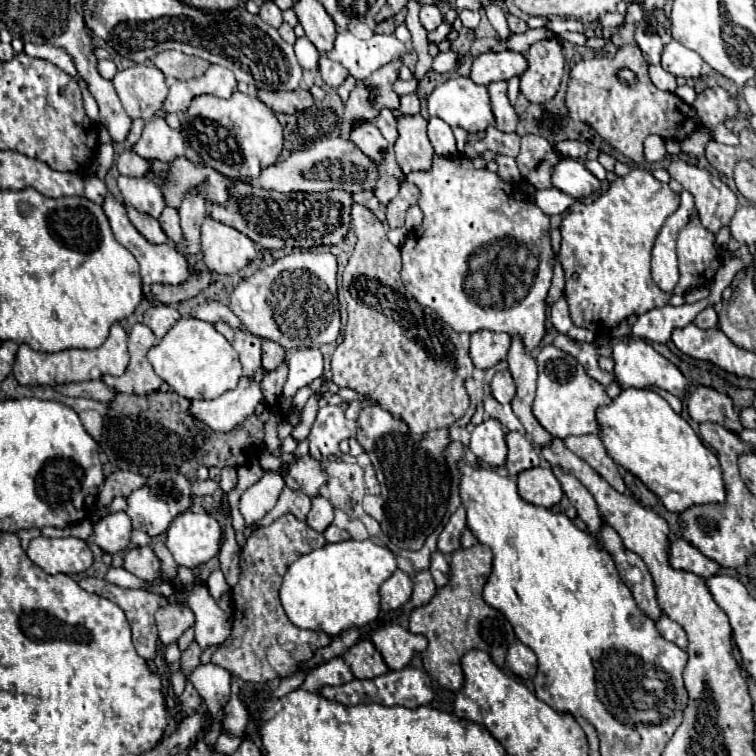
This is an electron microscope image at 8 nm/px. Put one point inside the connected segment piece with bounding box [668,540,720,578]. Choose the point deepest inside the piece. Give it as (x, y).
(683, 556)

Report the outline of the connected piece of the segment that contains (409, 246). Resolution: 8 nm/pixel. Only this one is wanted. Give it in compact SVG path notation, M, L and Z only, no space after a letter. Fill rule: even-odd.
M434 156L428 170L410 172L406 182L414 182L422 192L424 222L416 234L408 234L402 244L402 282L418 304L432 308L454 332L474 334L478 330L508 332L520 338L532 352L546 332L546 294L552 280L554 252L550 246L550 218L528 198L514 190L496 172L474 168L468 156ZM538 250L538 266L524 266L526 256Z

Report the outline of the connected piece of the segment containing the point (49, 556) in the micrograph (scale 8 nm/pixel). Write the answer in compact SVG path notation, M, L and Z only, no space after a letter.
M44 538L30 540L28 558L48 574L78 574L92 566L92 550L80 538Z

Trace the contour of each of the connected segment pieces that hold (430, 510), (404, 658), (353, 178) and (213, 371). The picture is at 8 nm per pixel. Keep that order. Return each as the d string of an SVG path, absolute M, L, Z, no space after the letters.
M368 406L358 418L358 442L366 450L380 482L380 496L384 500L386 522L384 534L392 544L404 550L420 550L424 540L442 522L450 502L450 468L444 450L452 442L448 430L432 434L414 434L406 422L394 418L390 412Z
M386 624L380 630L374 630L370 634L372 644L382 654L384 662L390 670L402 670L410 664L410 660L424 652L428 646L428 640L420 634L412 634L404 630L400 624Z
M324 138L310 148L292 152L288 160L280 160L256 180L250 180L256 186L264 186L266 190L276 192L328 192L328 190L344 190L356 194L360 190L376 190L376 180L380 178L378 166L348 138Z
M180 318L160 344L148 350L148 360L154 372L168 382L174 392L188 400L218 398L226 390L232 390L242 376L238 354L230 342L214 328L214 324L198 318Z

